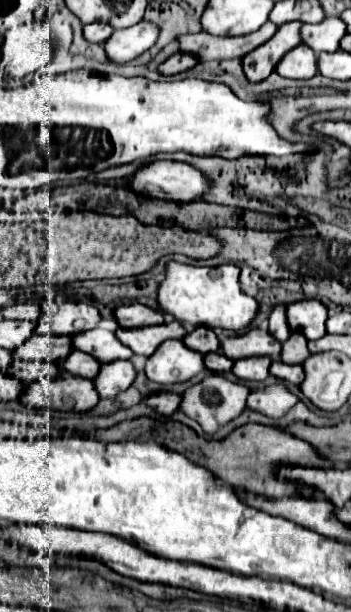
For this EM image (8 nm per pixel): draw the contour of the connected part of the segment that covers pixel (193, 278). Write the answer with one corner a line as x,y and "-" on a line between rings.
170,262
166,266
166,280
158,288
158,302
162,310
172,314
178,322
240,332
246,330
256,318
258,302
242,292
238,276
240,276
240,268
236,264
200,268
200,266

